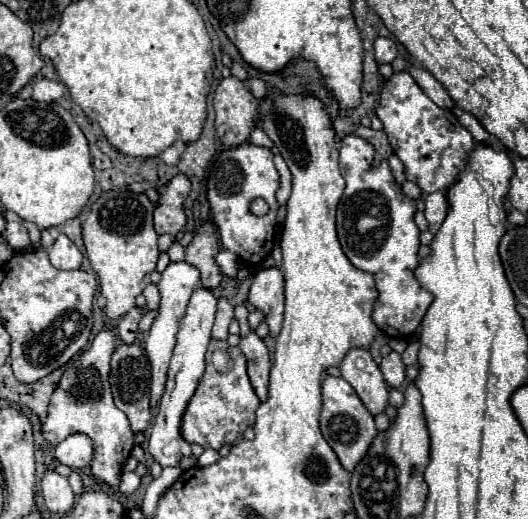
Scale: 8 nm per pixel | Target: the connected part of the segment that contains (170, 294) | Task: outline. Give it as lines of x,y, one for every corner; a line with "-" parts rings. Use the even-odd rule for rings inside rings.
171,262
165,272
161,274
161,282
159,282
159,292
161,292
161,304
159,304
159,314
147,334
145,340
145,352
151,364
151,408
155,408
161,400
161,392
165,392
165,376
169,370
169,360
171,360
171,352
175,346
175,334
179,330
179,320
185,314
187,302
193,294
193,290
199,286
199,272
197,268
193,268
191,264
183,262

